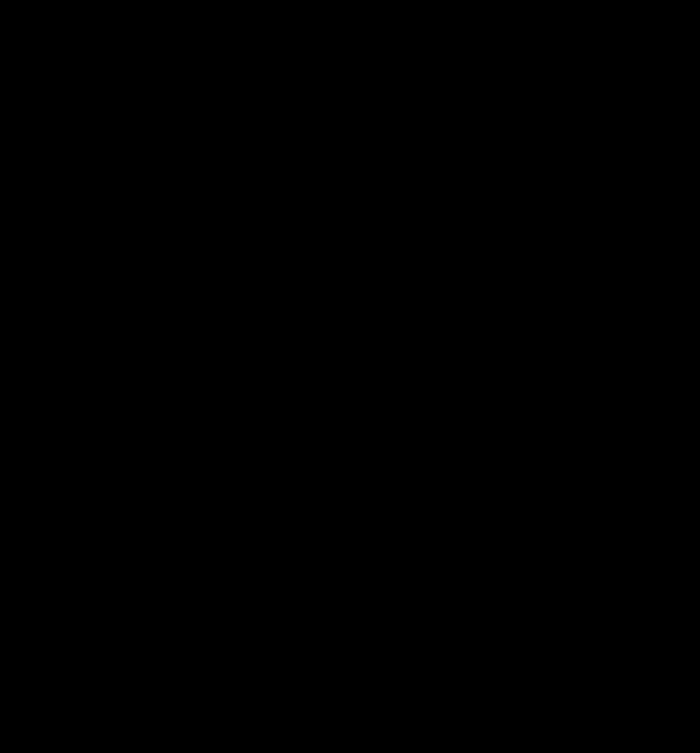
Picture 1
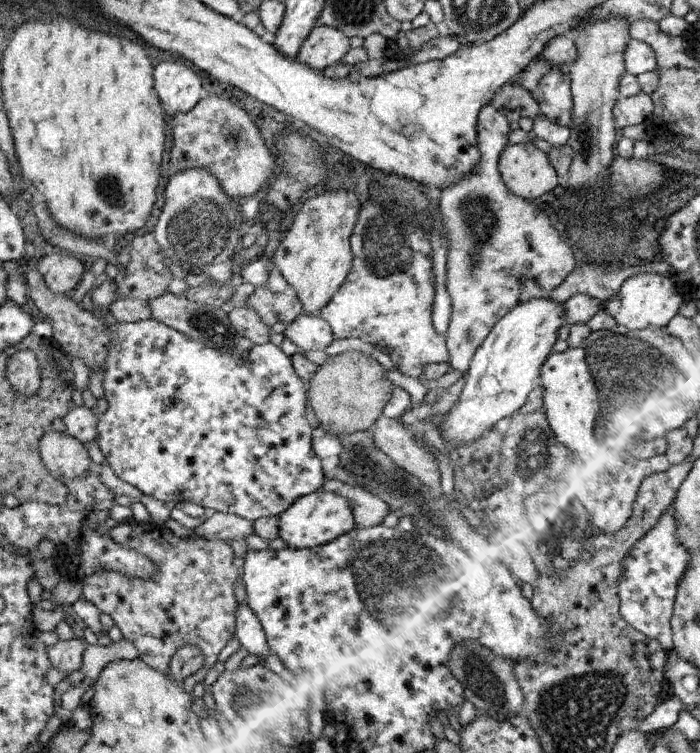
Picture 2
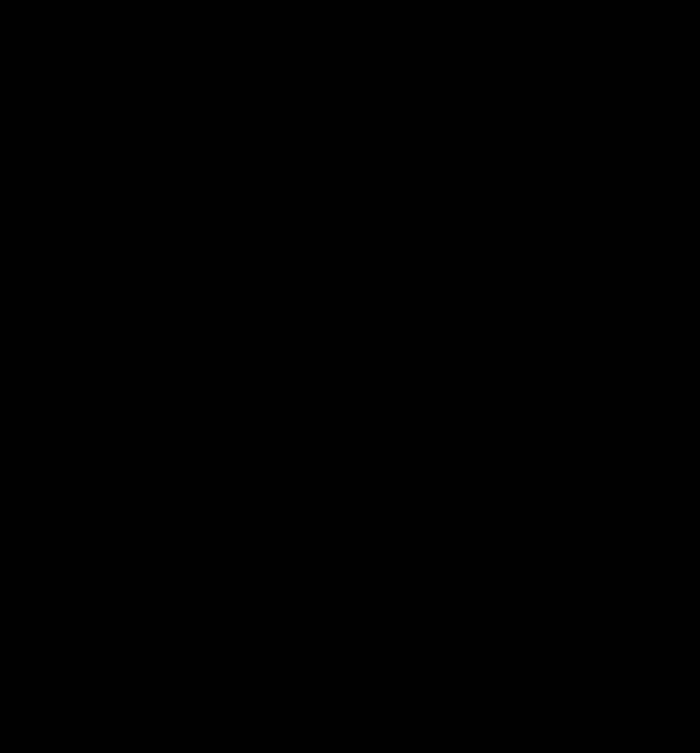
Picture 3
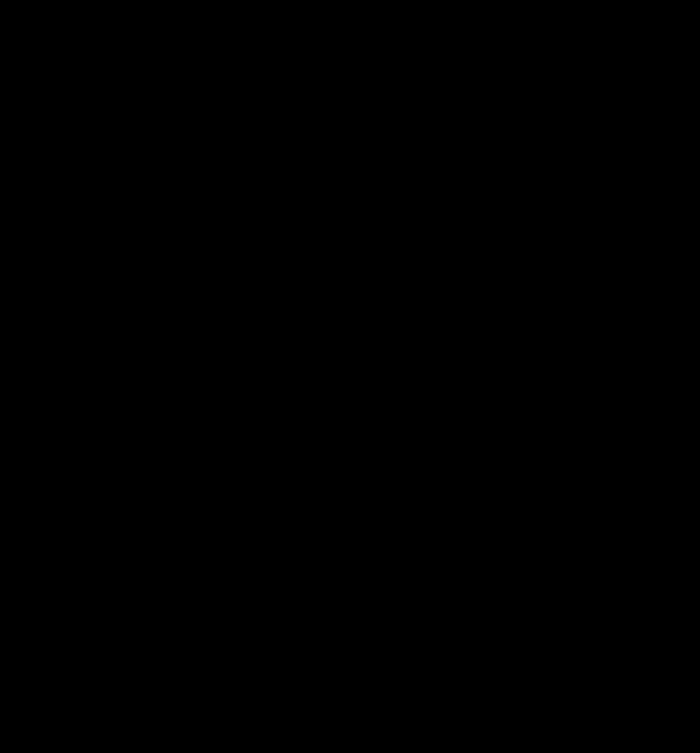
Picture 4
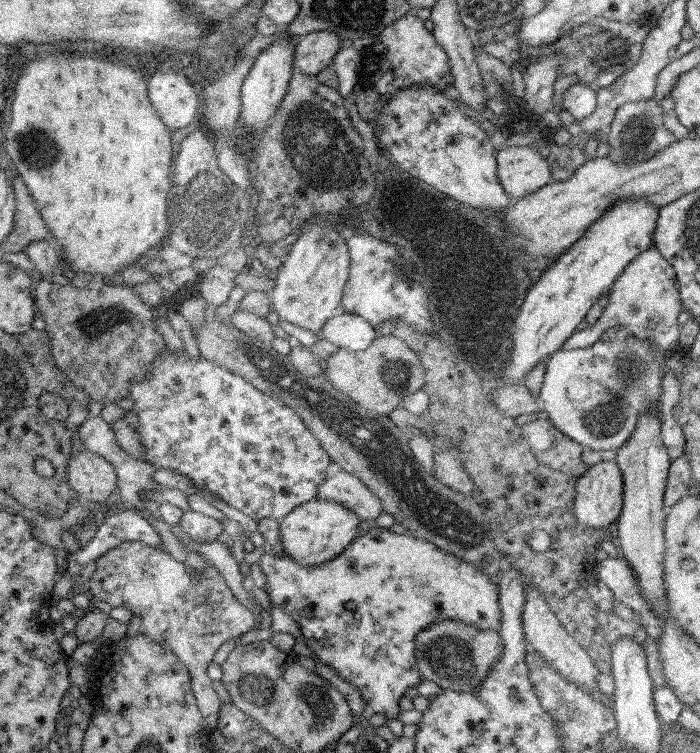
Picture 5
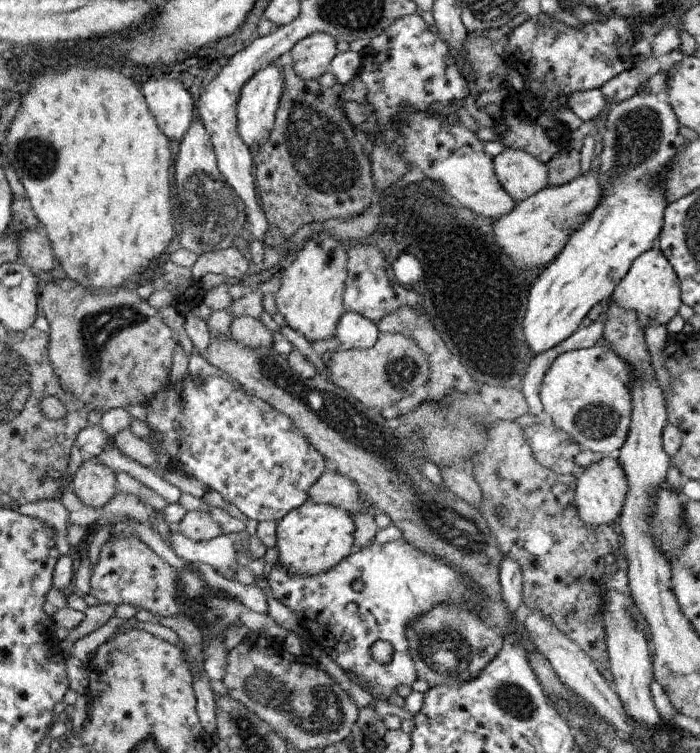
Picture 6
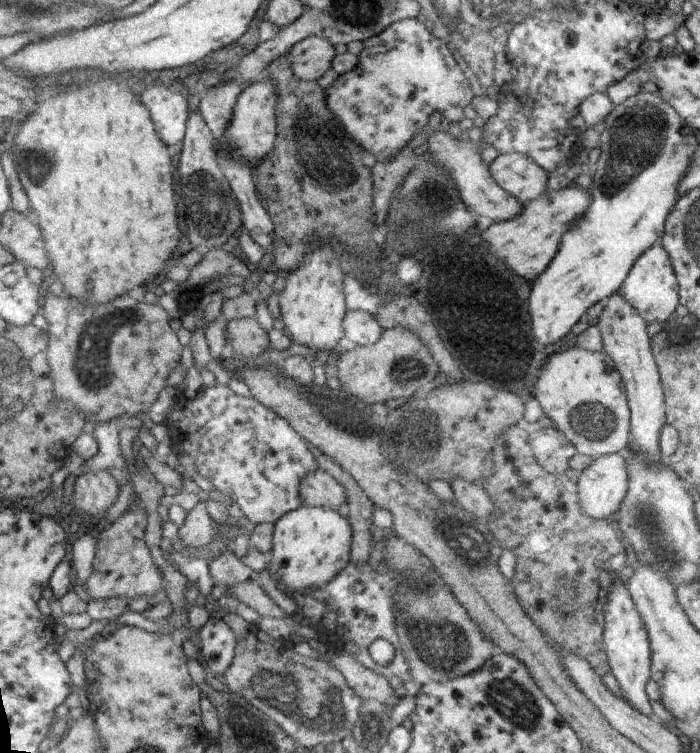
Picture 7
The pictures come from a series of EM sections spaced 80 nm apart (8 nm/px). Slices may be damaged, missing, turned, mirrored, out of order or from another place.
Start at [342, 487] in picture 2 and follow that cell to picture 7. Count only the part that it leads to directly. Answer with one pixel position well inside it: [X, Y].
[319, 491]

